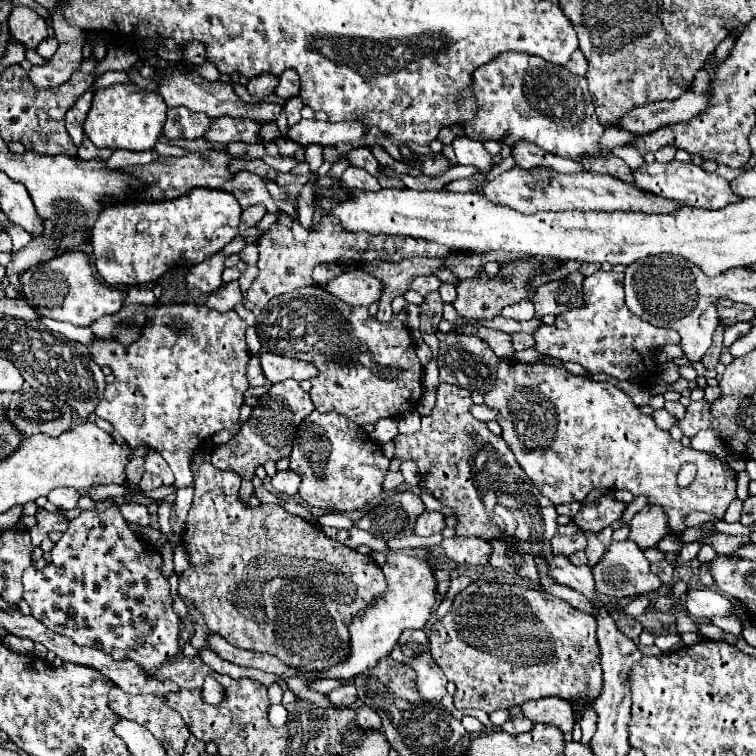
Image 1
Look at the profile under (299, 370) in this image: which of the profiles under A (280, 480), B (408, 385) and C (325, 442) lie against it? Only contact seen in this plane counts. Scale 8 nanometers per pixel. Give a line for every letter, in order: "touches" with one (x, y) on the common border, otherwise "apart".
A: apart
B: touches (294, 358)
C: apart

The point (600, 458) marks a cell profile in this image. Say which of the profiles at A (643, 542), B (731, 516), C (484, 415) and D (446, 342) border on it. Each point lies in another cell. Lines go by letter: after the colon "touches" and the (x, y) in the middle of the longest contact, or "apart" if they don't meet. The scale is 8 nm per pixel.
A: touches (665, 514)
B: touches (727, 508)
C: touches (493, 408)
D: touches (495, 379)

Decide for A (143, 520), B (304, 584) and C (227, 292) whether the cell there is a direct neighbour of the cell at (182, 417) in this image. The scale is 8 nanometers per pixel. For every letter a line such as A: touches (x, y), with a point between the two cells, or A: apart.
A: apart
B: touches (192, 493)
C: touches (217, 310)

